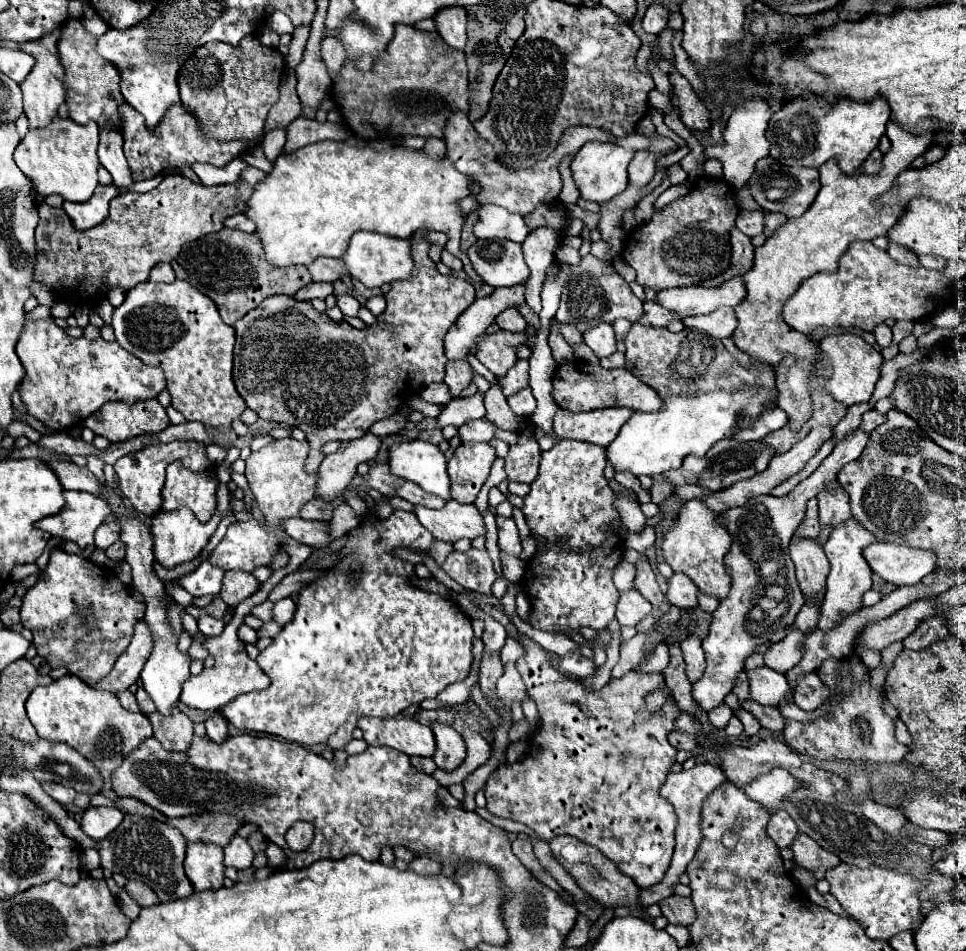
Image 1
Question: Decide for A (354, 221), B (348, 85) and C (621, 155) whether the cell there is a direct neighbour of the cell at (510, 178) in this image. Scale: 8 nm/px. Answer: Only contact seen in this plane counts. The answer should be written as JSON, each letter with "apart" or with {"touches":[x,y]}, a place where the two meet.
{"A":{"touches":[459,170]},"B":{"touches":[448,122]},"C":{"touches":[593,139]}}

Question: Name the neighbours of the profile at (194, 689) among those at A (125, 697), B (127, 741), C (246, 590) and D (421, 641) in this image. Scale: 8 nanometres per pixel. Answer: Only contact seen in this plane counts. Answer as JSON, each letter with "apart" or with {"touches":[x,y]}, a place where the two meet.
{"A":"apart","B":"apart","C":{"touches":[249,596]},"D":{"touches":[252,691]}}

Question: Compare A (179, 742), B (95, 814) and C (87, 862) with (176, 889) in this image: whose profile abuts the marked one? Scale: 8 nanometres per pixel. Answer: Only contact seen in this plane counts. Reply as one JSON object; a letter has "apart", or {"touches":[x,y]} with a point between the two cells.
{"A":"apart","B":{"touches":[114,829]},"C":{"touches":[99,856]}}

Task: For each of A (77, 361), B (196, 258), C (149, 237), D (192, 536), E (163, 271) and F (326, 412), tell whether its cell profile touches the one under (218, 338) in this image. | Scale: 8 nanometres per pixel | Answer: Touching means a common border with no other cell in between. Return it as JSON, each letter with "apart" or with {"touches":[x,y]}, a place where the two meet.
{"A":{"touches":[142,361]},"B":{"touches":[209,297]},"C":{"touches":[137,284]},"D":"apart","E":{"touches":[162,282]},"F":{"touches":[240,395]}}

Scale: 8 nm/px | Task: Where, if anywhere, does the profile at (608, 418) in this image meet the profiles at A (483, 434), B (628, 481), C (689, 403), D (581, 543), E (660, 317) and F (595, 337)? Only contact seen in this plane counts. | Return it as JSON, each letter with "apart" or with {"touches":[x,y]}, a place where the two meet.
{"A":"apart","B":"apart","C":{"touches":[620,429]},"D":{"touches":[584,440]},"E":"apart","F":"apart"}

